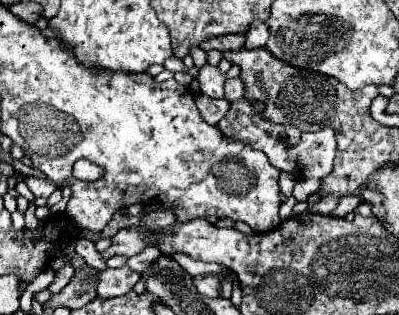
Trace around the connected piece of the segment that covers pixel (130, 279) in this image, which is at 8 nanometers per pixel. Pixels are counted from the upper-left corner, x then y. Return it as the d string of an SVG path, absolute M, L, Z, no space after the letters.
M119 267L119 269L105 269L97 275L97 297L103 299L111 299L111 297L119 297L125 295L133 289L133 285L141 279L139 273L135 273L133 269Z

